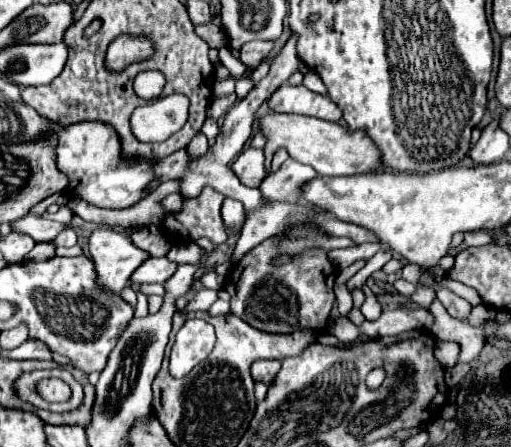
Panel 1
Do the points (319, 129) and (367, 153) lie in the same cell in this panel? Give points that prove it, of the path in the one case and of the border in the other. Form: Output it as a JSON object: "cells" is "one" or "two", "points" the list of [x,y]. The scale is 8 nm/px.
{"cells":"one","points":[[338,152]]}

